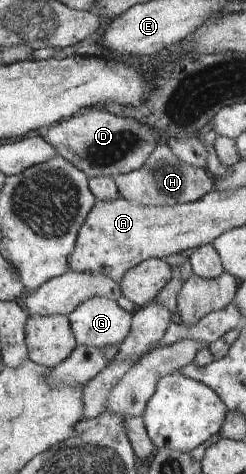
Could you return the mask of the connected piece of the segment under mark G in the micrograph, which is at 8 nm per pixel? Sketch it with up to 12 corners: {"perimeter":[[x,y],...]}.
{"perimeter":[[104,297],[68,317],[77,345],[120,345],[131,313]]}

